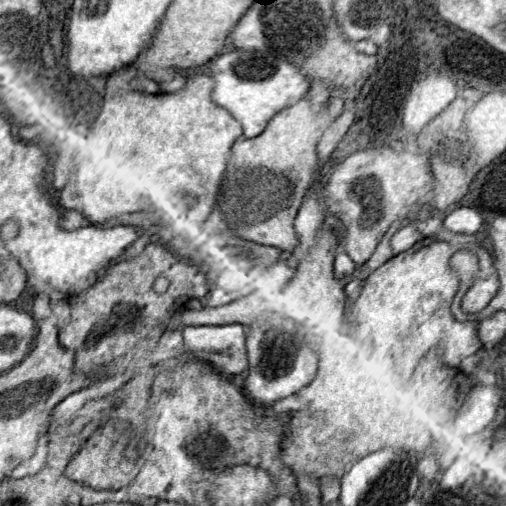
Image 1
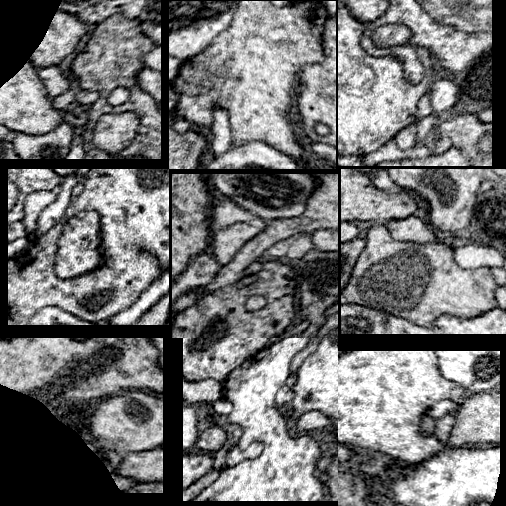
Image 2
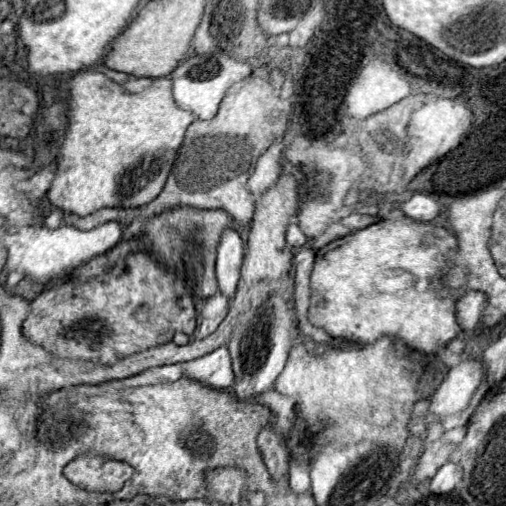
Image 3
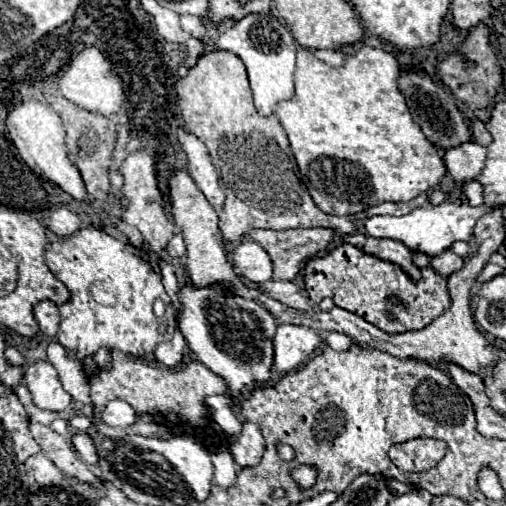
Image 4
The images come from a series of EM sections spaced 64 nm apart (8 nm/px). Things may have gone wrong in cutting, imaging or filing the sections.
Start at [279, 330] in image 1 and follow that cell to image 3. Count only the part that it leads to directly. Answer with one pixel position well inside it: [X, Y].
[260, 344]

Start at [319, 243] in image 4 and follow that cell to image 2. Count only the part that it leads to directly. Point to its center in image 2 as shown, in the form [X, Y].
[329, 273]

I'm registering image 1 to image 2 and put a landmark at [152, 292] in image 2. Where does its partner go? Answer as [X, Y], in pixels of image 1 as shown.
[109, 385]

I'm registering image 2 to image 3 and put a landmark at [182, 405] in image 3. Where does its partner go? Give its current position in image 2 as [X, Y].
[178, 234]

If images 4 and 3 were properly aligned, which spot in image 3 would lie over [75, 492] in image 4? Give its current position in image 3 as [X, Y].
[419, 498]

